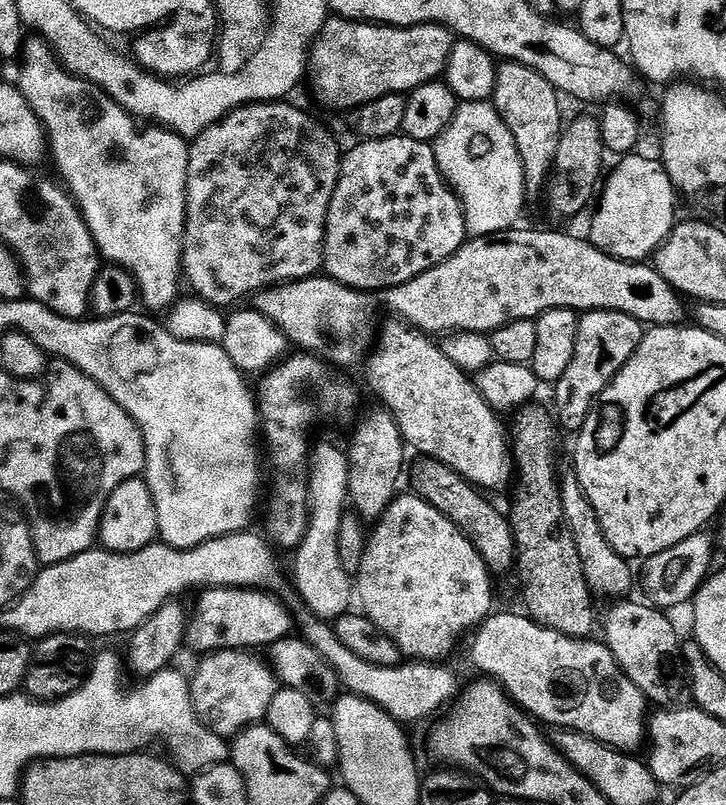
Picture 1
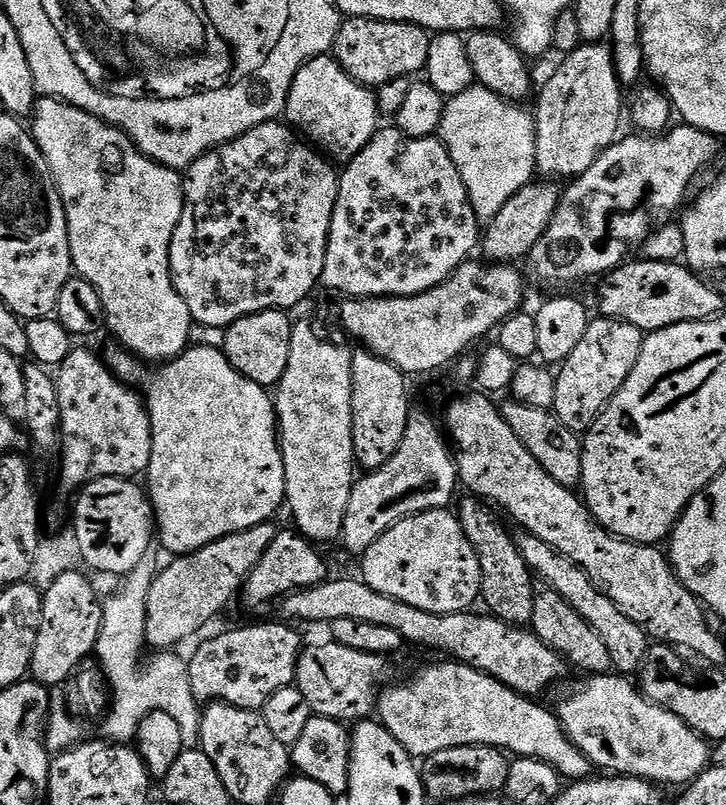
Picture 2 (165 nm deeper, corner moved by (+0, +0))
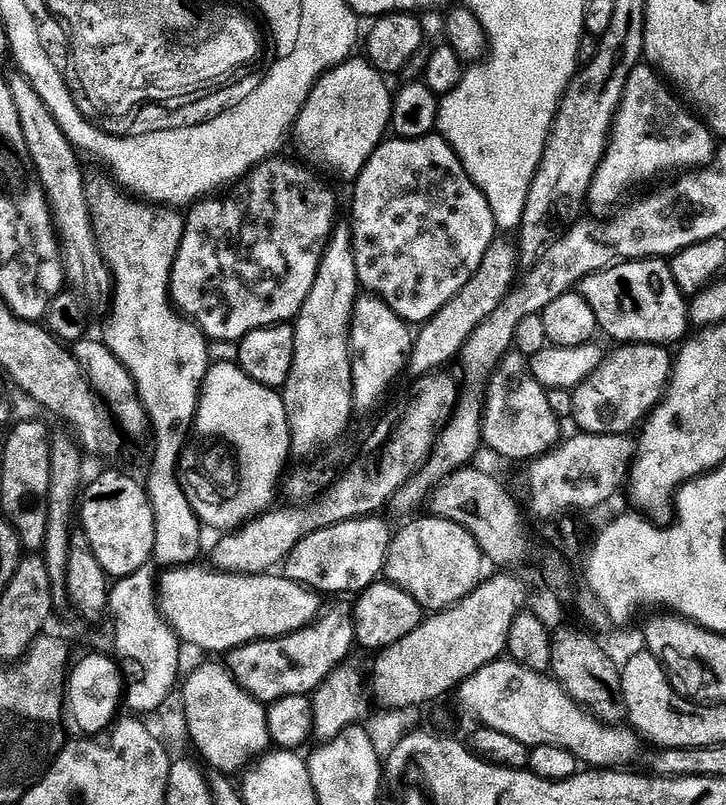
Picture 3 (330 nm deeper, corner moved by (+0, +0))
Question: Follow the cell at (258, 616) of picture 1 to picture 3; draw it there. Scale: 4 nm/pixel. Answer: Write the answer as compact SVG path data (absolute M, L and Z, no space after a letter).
M357 518L347 520L341 524L331 524L329 528L320 528L308 537L302 538L287 556L282 564L283 575L295 584L303 584L304 587L324 592L352 592L359 594L377 583L381 579L384 563L388 557L388 548L392 544L393 529L388 529L387 524L380 518Z

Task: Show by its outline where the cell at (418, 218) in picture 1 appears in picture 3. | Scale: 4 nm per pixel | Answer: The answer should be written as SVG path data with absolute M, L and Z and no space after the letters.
M439 134L420 140L385 139L355 177L354 184L350 231L361 289L369 297L383 300L409 325L427 324L470 282L482 266L487 248L497 238L490 202L486 202L456 152Z

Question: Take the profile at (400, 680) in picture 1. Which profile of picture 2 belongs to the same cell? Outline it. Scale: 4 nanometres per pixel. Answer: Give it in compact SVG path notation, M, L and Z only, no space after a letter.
M451 662L452 664L432 664L424 668L409 684L396 684L385 687L378 701L378 719L385 728L394 734L394 738L413 757L435 757L438 750L450 750L454 746L486 744L489 748L498 748L516 758L531 758L546 762L569 781L579 782L591 777L594 772L592 761L581 750L560 723L544 708L536 705L535 699L522 696L512 688L507 688L485 672L470 667L469 664Z

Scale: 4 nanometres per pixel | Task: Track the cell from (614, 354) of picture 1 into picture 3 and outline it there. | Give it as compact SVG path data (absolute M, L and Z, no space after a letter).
M624 342L616 346L613 352L609 351L598 370L594 370L594 374L590 374L590 378L586 378L577 388L571 389L571 419L576 420L577 426L580 427L577 429L581 433L589 432L595 436L624 436L631 428L639 429L653 408L659 404L660 397L668 386L668 379L672 377L673 359L673 353L659 344Z

